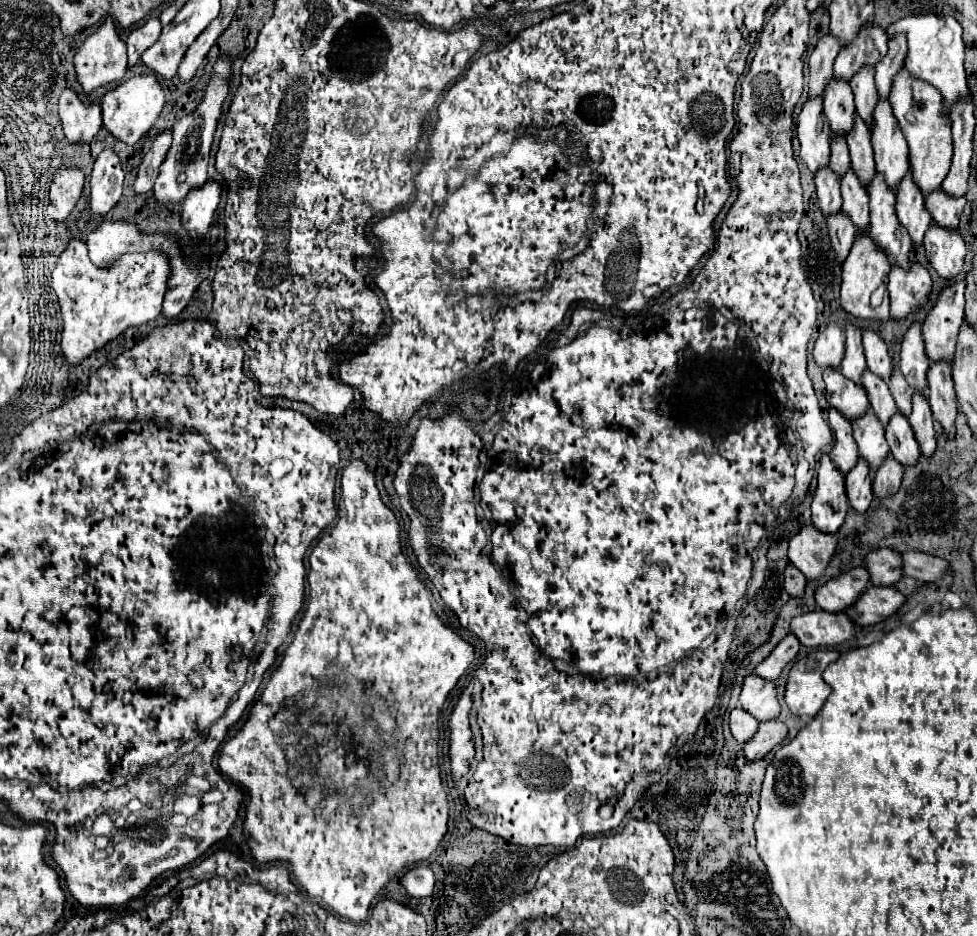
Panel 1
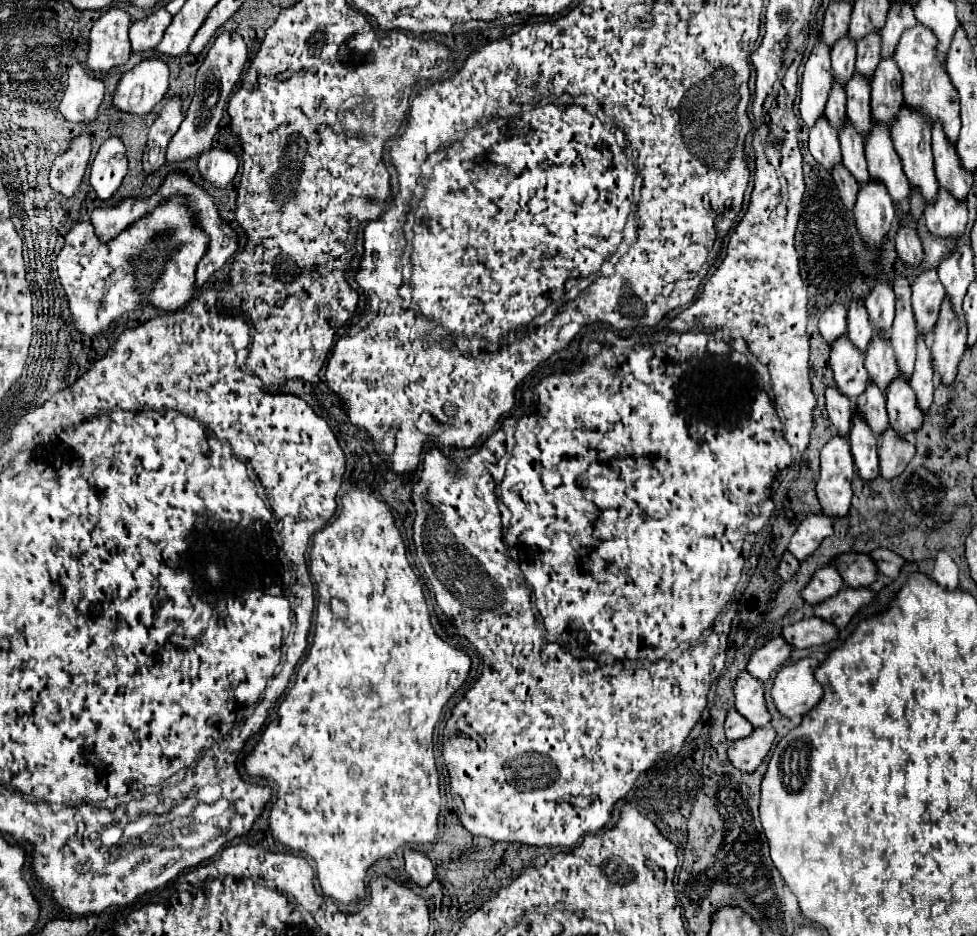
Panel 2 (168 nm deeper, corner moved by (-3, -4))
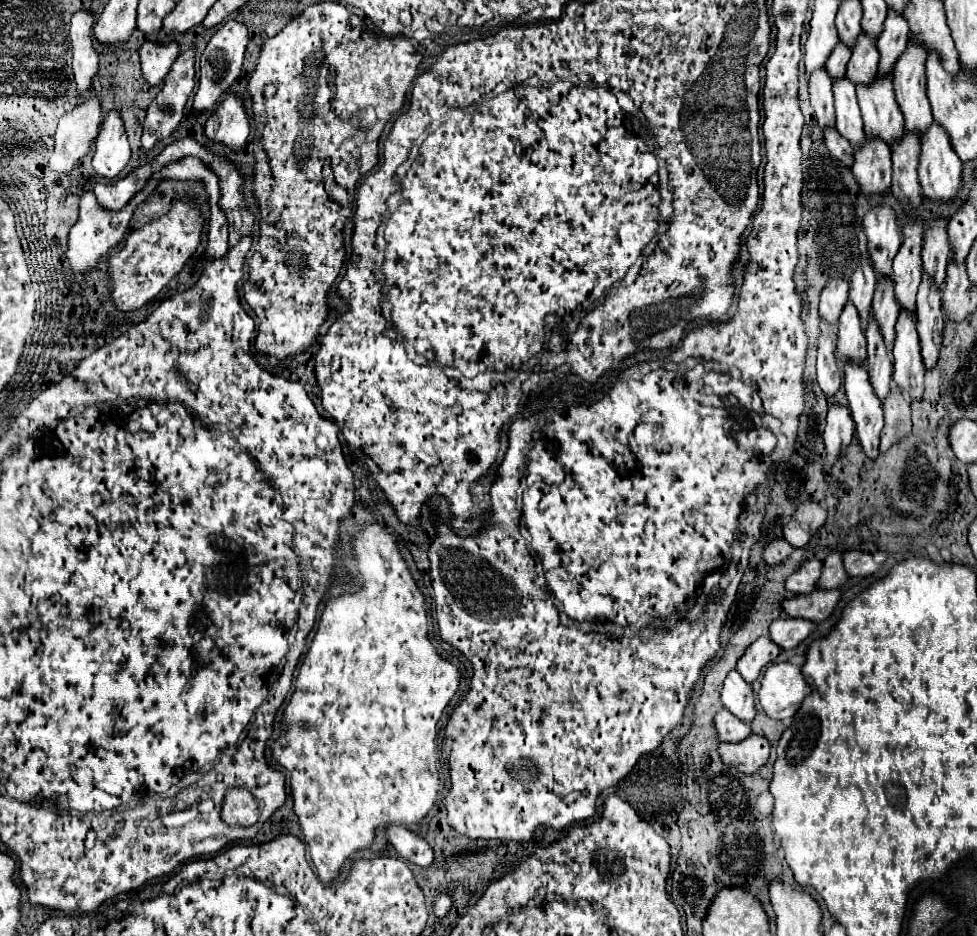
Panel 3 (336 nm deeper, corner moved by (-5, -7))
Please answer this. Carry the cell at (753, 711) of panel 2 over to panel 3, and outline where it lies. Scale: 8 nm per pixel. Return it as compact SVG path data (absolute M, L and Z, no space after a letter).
M738 671L728 673L722 689L722 703L730 713L740 717L744 723L750 723L756 717L752 685L746 683Z

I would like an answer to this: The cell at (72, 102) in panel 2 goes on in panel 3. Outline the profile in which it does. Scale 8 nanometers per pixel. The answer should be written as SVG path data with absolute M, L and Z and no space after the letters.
M78 11L72 15L70 39L72 39L72 71L76 81L76 91L82 95L90 91L92 79L98 73L98 53L92 43L94 17L88 11Z

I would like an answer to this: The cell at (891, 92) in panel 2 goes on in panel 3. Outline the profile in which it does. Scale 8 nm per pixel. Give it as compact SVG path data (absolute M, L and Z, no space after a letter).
M888 13L888 19L884 23L884 33L880 35L876 47L880 49L880 63L878 73L880 77L890 77L896 65L896 59L900 59L900 53L904 53L908 45L908 23L898 13Z

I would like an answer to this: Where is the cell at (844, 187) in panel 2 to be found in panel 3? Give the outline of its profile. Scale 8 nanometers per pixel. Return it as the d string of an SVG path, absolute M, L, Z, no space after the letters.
M828 129L828 133L824 131L824 139L826 139L826 149L830 151L832 157L836 157L844 167L852 167L852 157L854 157L854 147L838 135L836 129Z

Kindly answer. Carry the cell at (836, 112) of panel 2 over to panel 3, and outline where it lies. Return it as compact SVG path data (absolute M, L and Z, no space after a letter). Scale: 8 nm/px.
M842 43L836 45L836 49L832 51L832 55L830 55L828 63L826 63L826 71L828 71L828 75L830 75L832 81L844 79L844 75L846 75L846 65L848 65L848 61L850 61L850 55L852 55L852 53L850 53L850 49L848 49L846 45L842 45Z

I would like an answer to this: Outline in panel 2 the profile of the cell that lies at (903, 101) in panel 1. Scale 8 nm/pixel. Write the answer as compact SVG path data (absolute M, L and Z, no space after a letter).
M918 22L914 28L908 28L902 32L898 48L894 52L894 60L898 62L898 68L902 70L904 102L910 104L910 108L924 112L932 122L940 120L946 126L948 138L954 142L960 130L958 90L954 88L946 68L936 60L936 46L938 46L938 38L934 36L934 32L928 26Z

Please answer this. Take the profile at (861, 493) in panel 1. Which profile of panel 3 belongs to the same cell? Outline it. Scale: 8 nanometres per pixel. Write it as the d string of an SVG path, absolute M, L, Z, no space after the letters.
M846 363L844 387L848 397L848 409L856 423L856 439L860 441L866 457L876 459L884 417L882 417L882 403L878 401L870 385L868 371L860 365Z

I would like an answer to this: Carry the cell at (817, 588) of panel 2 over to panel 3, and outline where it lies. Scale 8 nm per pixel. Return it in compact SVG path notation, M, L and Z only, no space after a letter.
M810 559L802 563L802 567L786 579L786 591L790 591L792 595L812 593L816 589L816 581L820 579L820 569L822 569L822 561L818 559Z

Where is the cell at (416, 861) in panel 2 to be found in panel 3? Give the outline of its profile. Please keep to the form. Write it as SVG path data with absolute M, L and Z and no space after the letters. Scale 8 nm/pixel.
M400 825L388 827L388 841L394 845L394 849L402 859L418 867L430 867L434 861L432 847L420 835L414 835L406 827L400 827Z

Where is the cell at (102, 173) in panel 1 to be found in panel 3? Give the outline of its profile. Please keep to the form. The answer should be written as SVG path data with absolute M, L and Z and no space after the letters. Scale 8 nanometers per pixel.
M110 113L106 117L106 121L100 127L100 133L96 137L94 147L96 147L96 151L94 151L92 167L94 167L96 175L100 179L116 179L124 171L124 167L128 165L128 161L130 161L130 145L128 145L126 131L124 131L124 125L122 125L122 119L120 119L118 113Z

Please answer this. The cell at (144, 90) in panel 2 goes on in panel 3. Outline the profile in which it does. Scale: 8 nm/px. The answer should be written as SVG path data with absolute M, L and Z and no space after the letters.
M144 43L138 53L140 53L142 77L150 87L154 87L164 81L170 67L174 65L178 57L178 45L176 43L166 43L166 45Z

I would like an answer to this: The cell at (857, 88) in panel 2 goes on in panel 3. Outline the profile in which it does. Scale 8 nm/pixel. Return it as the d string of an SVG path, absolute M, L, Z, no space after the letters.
M862 33L852 51L852 59L848 61L846 77L854 85L870 85L878 73L878 57L880 53L876 49L876 43Z

